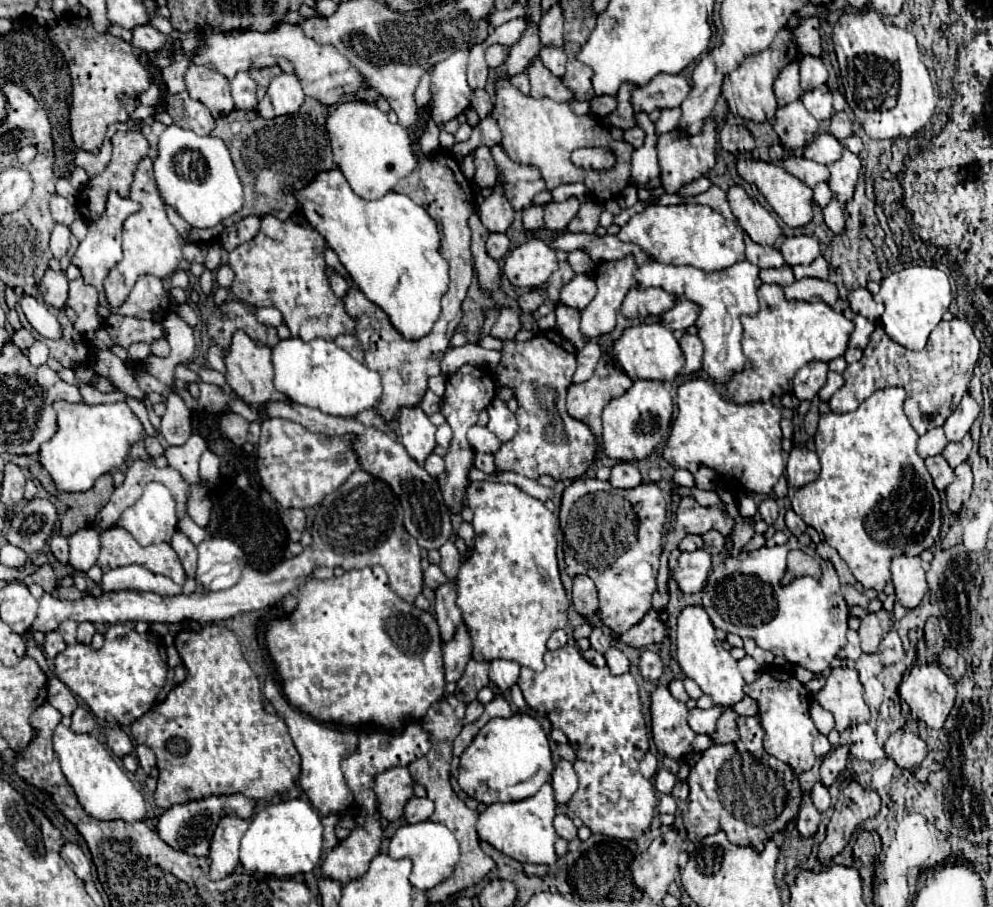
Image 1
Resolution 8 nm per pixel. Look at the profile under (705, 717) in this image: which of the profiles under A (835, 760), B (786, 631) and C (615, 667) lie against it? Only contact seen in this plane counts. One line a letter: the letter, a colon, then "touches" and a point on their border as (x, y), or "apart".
A: apart
B: apart
C: apart

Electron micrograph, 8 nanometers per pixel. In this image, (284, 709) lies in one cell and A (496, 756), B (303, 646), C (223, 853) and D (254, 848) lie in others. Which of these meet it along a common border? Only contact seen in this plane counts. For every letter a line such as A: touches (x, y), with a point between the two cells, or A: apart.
A: apart
B: touches (296, 708)
C: apart
D: touches (313, 807)

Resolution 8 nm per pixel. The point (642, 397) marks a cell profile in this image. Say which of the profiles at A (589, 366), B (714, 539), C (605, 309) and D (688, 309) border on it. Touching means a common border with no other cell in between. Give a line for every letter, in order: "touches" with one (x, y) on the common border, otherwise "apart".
A: apart
B: apart
C: apart
D: apart

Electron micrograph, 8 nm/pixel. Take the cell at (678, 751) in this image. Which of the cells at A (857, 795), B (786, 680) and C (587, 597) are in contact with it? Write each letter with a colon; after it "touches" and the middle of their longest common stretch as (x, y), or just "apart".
A: apart
B: apart
C: apart

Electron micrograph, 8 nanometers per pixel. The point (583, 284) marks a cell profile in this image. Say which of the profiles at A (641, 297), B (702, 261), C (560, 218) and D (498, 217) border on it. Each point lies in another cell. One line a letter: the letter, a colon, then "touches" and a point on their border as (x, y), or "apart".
A: apart
B: apart
C: apart
D: apart

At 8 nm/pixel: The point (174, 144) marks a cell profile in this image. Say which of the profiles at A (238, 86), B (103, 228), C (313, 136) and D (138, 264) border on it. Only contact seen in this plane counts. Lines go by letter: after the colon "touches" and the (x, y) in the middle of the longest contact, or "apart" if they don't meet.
A: apart
B: apart
C: touches (229, 152)
D: touches (156, 184)

